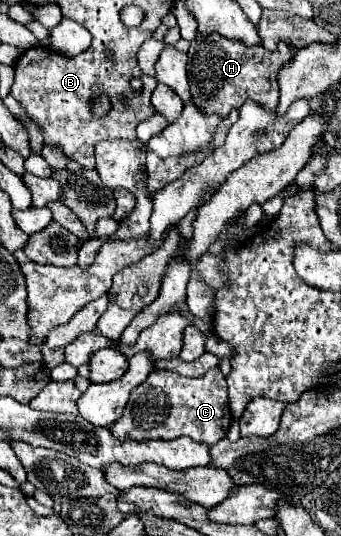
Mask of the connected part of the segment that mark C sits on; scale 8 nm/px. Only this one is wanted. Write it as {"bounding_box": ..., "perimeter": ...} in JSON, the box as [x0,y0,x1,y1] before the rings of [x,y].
{"bounding_box":[110,367,232,446],"perimeter":[[[218,367],[196,379],[166,369],[154,369],[150,377],[132,391],[124,415],[110,429],[118,439],[168,441],[186,435],[212,446],[226,435],[230,421],[232,415],[228,409],[226,379]]]}

